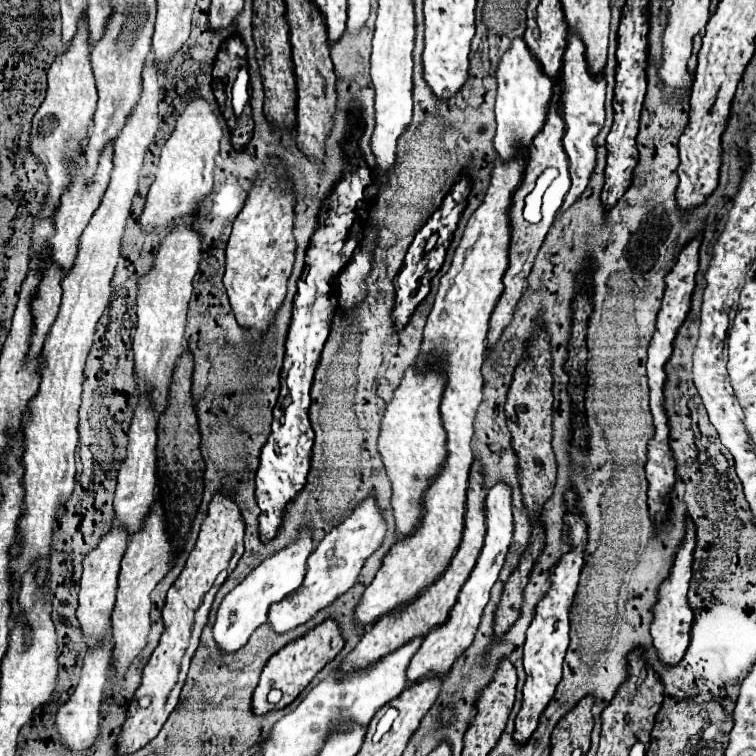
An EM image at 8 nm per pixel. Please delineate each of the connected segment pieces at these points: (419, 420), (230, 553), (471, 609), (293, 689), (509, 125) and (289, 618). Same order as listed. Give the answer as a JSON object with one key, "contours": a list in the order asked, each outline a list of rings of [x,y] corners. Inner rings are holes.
{"contours":[[[[410,366],[382,420],[378,450],[394,488],[392,508],[396,516],[396,536],[410,534],[416,528],[422,514],[420,498],[446,458],[446,432],[442,428],[438,408],[442,390],[444,378],[440,378],[440,374],[416,374]]],[[[216,494],[208,508],[208,518],[202,522],[202,530],[200,530],[196,546],[190,552],[182,574],[168,590],[168,598],[162,608],[164,632],[160,636],[160,642],[150,662],[144,668],[142,684],[136,690],[128,706],[128,716],[118,736],[118,752],[130,754],[146,746],[160,732],[162,724],[168,720],[170,712],[176,708],[180,690],[188,674],[190,660],[198,648],[200,634],[208,622],[214,596],[244,554],[242,538],[244,538],[244,522],[240,518],[238,506],[232,502],[232,498]]],[[[500,480],[498,484],[494,484],[488,492],[486,498],[486,542],[484,548],[480,552],[480,558],[470,574],[470,578],[466,580],[466,584],[462,586],[456,606],[452,608],[452,612],[448,614],[446,622],[442,626],[432,628],[420,650],[414,654],[410,666],[408,666],[408,684],[418,682],[420,678],[428,676],[430,672],[438,672],[440,676],[446,676],[446,672],[450,670],[452,662],[472,644],[472,638],[478,630],[480,618],[482,618],[482,610],[490,598],[490,590],[496,584],[496,580],[500,578],[500,570],[504,566],[508,548],[512,544],[512,534],[514,534],[514,506],[512,506],[512,486],[504,480]]],[[[328,618],[328,620],[324,620],[322,624],[314,626],[314,628],[312,628],[308,634],[304,634],[302,638],[288,642],[284,648],[280,648],[280,650],[268,660],[268,664],[266,664],[264,670],[262,670],[260,684],[258,684],[256,692],[254,692],[254,704],[252,704],[252,706],[256,708],[256,712],[258,712],[258,714],[266,714],[266,712],[272,710],[272,708],[284,708],[284,706],[288,706],[288,704],[310,684],[310,680],[312,680],[342,648],[344,648],[342,628],[340,628],[340,624],[338,624],[334,618]],[[274,688],[282,690],[282,700],[276,702],[276,704],[268,702],[268,692],[274,690]]],[[[516,38],[510,50],[502,56],[496,70],[498,78],[498,96],[496,96],[496,122],[498,132],[494,138],[494,148],[504,162],[510,158],[526,158],[532,140],[540,134],[546,124],[550,100],[554,94],[554,82],[540,70],[540,64],[534,60],[532,52],[522,38]]],[[[370,494],[368,498],[358,502],[358,506],[352,510],[352,514],[348,518],[344,518],[340,524],[336,524],[320,540],[320,544],[312,552],[312,558],[308,558],[308,574],[304,576],[302,586],[294,594],[286,596],[276,606],[272,606],[272,610],[268,614],[268,622],[272,624],[272,628],[276,632],[292,630],[298,624],[308,622],[320,608],[332,604],[334,598],[344,594],[356,582],[364,560],[380,548],[380,544],[386,536],[386,528],[388,528],[386,518],[384,518],[378,498],[374,494]]]]}

